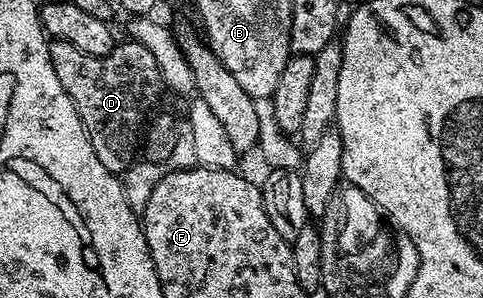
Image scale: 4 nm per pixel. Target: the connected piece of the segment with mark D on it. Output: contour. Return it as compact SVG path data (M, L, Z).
M51 39L47 48L49 49L49 61L53 61L53 73L57 73L57 81L61 81L61 89L65 89L65 93L69 93L73 101L81 117L81 125L93 145L93 153L97 153L101 165L105 165L109 173L122 176L123 172L128 171L132 163L136 162L141 151L141 140L145 134L149 116L156 110L154 107L159 94L165 91L163 73L157 65L157 57L153 57L149 49L139 47L137 51L139 67L106 67L108 64L104 60L93 57L89 53L81 53L81 49L77 49L77 45L73 45L70 41Z

